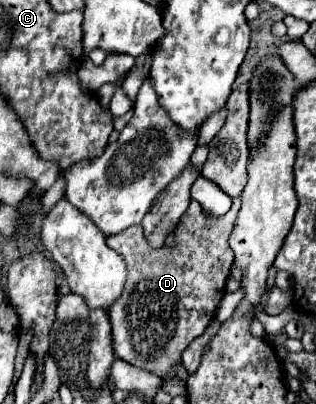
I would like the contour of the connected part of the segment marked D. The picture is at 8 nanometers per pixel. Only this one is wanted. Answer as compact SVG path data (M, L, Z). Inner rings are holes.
M234 199L226 215L208 219L202 215L200 207L188 207L176 227L174 249L150 247L140 225L106 239L108 247L124 257L128 269L124 291L108 309L114 335L114 355L118 359L124 359L138 369L146 369L164 381L176 377L172 367L182 365L182 351L206 331L226 293L226 279L234 263L228 237L238 209L240 199Z

